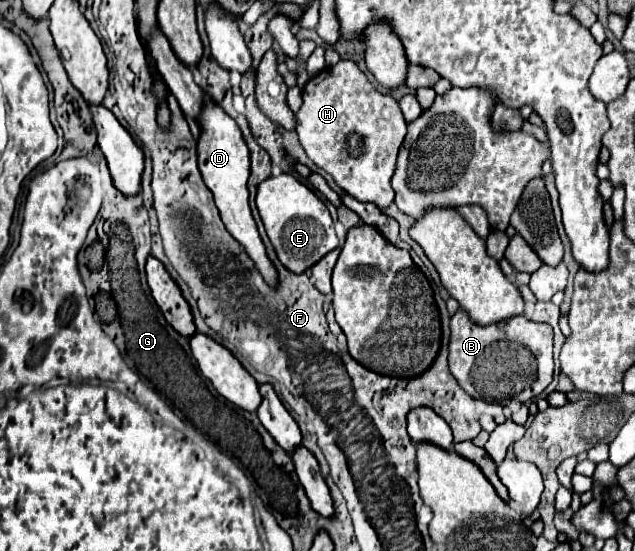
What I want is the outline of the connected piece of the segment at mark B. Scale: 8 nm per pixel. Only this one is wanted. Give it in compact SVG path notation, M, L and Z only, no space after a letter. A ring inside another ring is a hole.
M457 310L455 316L451 318L451 338L449 338L449 370L451 374L457 378L459 386L467 392L473 394L473 398L481 398L485 402L497 402L497 404L505 404L511 400L517 402L529 402L535 396L539 396L553 380L553 328L549 324L537 324L527 320L525 316L517 316L511 318L507 322L499 322L499 324L491 324L491 326L477 326L469 320L469 316L463 310ZM519 348L529 348L533 358L521 358L523 362L515 362ZM495 362L499 364L513 364L503 378L493 378L489 372L489 366L493 366Z

